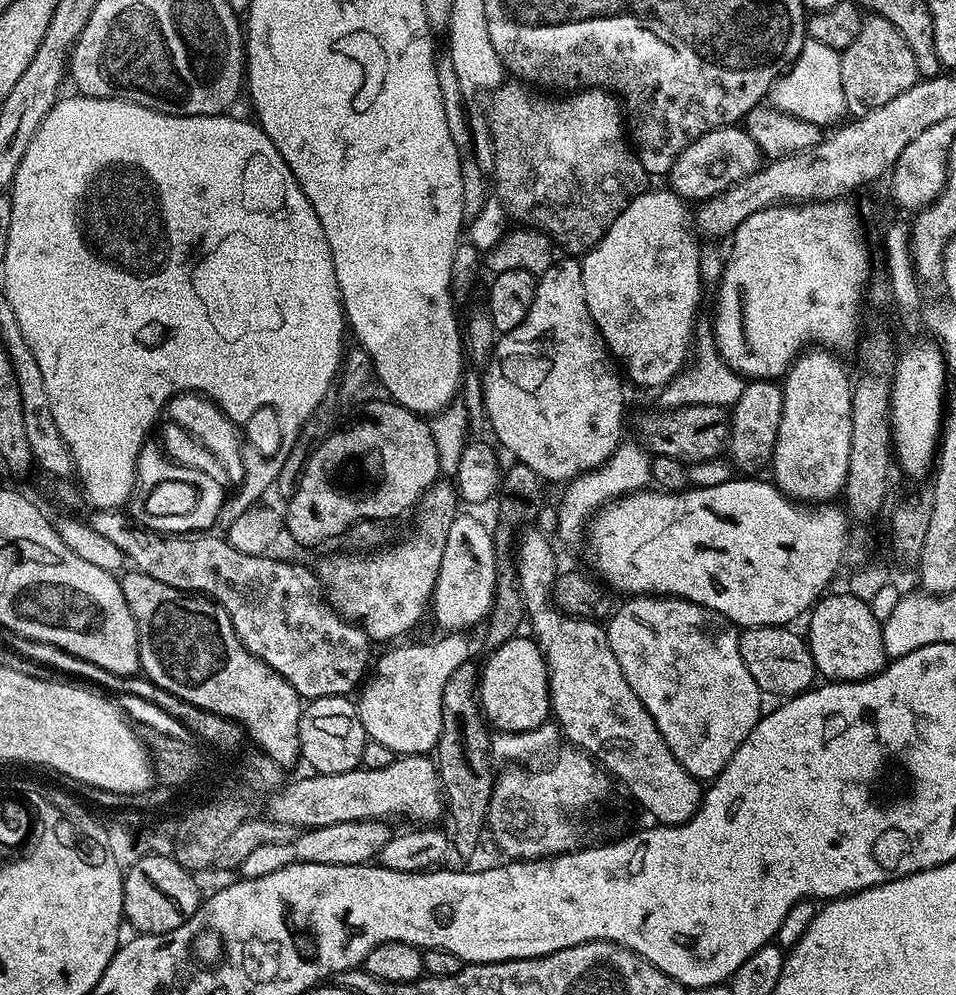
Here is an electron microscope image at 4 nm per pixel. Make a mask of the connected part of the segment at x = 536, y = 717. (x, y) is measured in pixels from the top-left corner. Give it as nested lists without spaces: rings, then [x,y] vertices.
[[[517,634],[506,641],[500,648],[493,648],[488,661],[483,662],[479,669],[479,701],[480,709],[493,729],[501,733],[516,733],[532,731],[540,724],[545,723],[550,716],[548,702],[548,667],[544,665],[544,655],[535,639],[527,635]]]

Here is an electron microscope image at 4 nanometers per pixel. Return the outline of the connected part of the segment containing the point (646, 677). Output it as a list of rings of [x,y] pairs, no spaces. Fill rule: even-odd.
[[[633,595],[625,600],[628,601],[613,611],[606,624],[610,650],[614,650],[614,658],[618,658],[618,666],[622,666],[626,682],[630,682],[630,690],[638,694],[650,718],[654,718],[674,758],[697,780],[711,782],[730,762],[734,750],[738,750],[762,715],[762,693],[754,678],[750,678],[746,662],[742,662],[737,625],[706,606],[677,596]]]

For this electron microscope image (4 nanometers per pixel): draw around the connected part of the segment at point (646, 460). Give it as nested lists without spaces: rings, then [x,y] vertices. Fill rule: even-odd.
[[[626,442],[616,448],[602,467],[584,472],[575,479],[567,481],[556,512],[559,538],[568,546],[574,546],[579,541],[581,543],[589,520],[604,505],[630,493],[643,491],[651,483],[651,459],[646,448]]]

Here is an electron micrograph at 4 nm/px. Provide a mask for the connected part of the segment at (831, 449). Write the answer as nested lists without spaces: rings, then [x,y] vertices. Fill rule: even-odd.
[[[823,346],[809,347],[782,377],[782,422],[778,422],[770,476],[776,487],[796,502],[832,502],[844,490],[850,457],[853,381],[836,356],[835,351]]]

